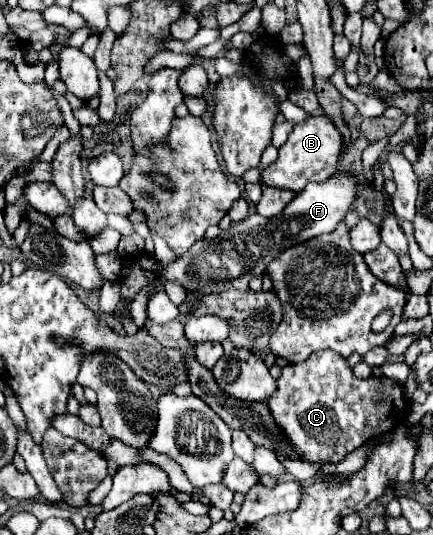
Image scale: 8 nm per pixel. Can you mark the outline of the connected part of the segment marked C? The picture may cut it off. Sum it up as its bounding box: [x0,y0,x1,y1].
[268,351,408,463]

